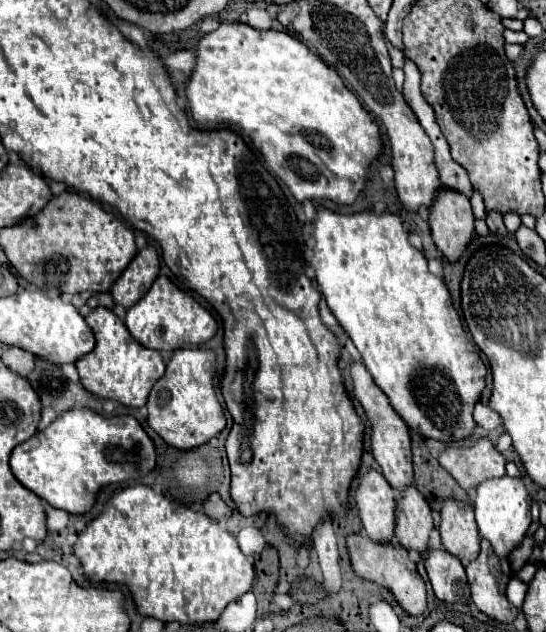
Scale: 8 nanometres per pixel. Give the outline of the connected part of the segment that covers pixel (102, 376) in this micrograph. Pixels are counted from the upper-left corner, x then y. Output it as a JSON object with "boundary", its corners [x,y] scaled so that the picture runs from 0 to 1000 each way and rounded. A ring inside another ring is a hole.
{"boundary":[[[176,486],[158,502],[158,511],[172,524],[176,549],[161,562],[154,562],[139,571],[154,616],[161,616],[165,622],[172,622],[179,628],[220,634],[234,644],[264,644],[275,616],[304,587],[293,555],[267,552],[260,543],[253,543],[231,524],[231,514],[223,511],[223,505],[212,502],[194,486]]]}

